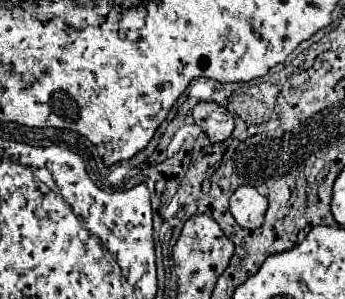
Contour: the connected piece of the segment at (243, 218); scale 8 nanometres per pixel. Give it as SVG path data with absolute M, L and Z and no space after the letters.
M250 185L238 187L230 197L230 213L236 219L236 223L244 229L258 229L264 223L266 209L268 199Z

